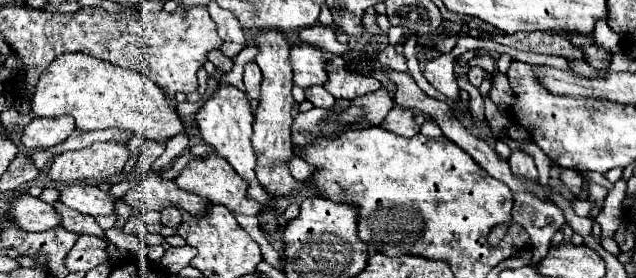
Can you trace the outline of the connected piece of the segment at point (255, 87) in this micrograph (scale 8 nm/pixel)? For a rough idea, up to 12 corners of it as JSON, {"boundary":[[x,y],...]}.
{"boundary":[[255,62],[245,66],[247,98],[259,100],[261,70]]}

